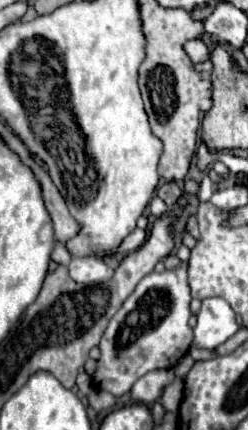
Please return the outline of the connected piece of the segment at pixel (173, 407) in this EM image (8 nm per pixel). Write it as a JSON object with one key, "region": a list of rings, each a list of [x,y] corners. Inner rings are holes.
{"region":[[[175,378],[173,384],[169,384],[163,392],[163,396],[159,398],[159,402],[163,404],[163,408],[171,414],[177,414],[179,410],[179,404],[181,404],[181,398],[183,398],[183,380],[181,378]]]}

